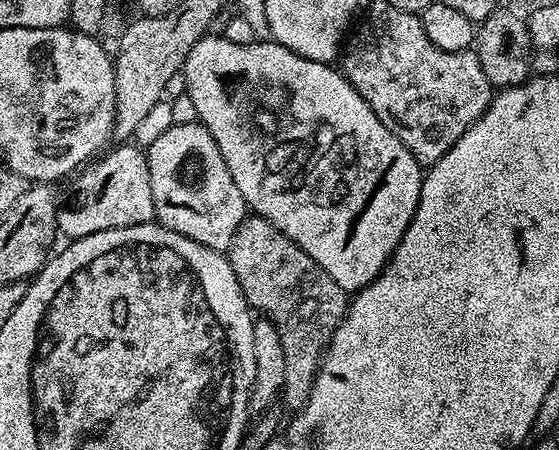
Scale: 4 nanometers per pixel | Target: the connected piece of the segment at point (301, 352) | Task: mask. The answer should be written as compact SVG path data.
M255 214L245 216L226 255L249 308L271 320L278 330L278 338L282 338L282 354L286 358L282 404L284 400L286 407L299 410L310 396L324 350L348 312L349 293L344 292L306 250L290 242L290 238L270 226L266 218Z

